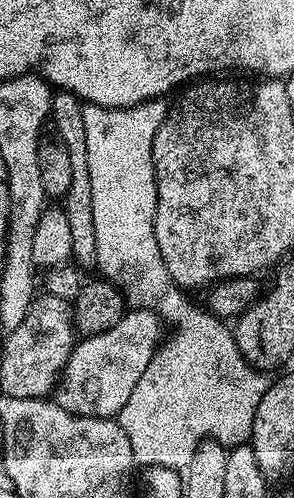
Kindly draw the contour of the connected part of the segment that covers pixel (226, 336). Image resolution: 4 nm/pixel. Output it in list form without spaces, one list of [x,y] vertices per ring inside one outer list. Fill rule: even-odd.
[[[152,99],[138,107],[84,108],[86,121],[86,153],[90,157],[90,189],[94,189],[94,233],[96,234],[96,261],[98,271],[109,283],[120,288],[125,300],[133,308],[151,309],[165,324],[177,327],[177,331],[163,340],[154,353],[146,373],[130,401],[122,405],[118,416],[120,428],[130,441],[133,460],[141,468],[164,466],[179,472],[190,465],[194,449],[204,439],[213,439],[231,449],[247,444],[252,437],[254,413],[258,413],[258,401],[267,393],[270,379],[245,361],[235,343],[233,328],[225,320],[216,318],[203,306],[195,307],[189,296],[170,277],[166,261],[162,261],[162,249],[158,249],[158,237],[154,237],[156,216],[156,174],[152,146],[158,129],[164,124],[170,107],[164,99]]]

